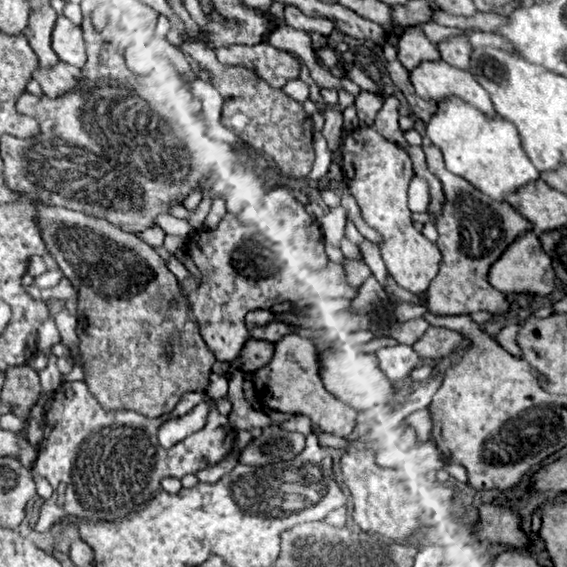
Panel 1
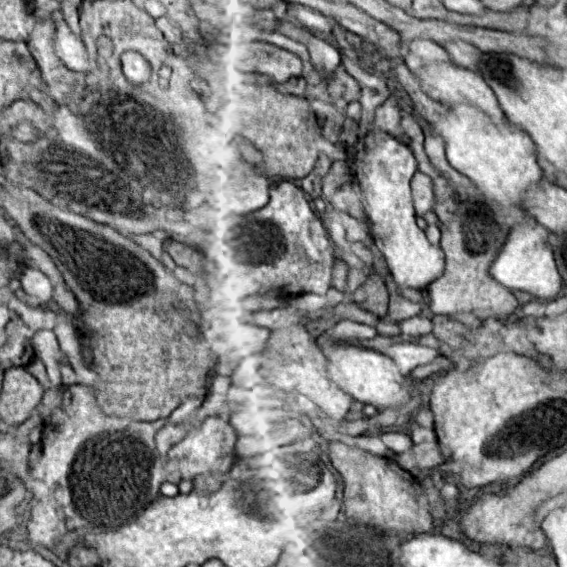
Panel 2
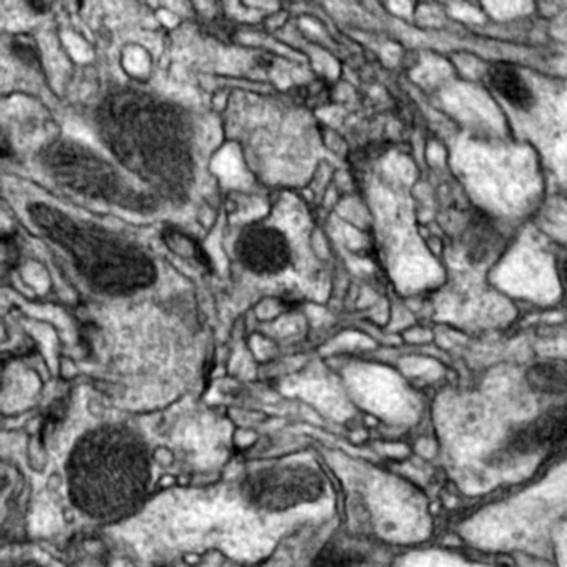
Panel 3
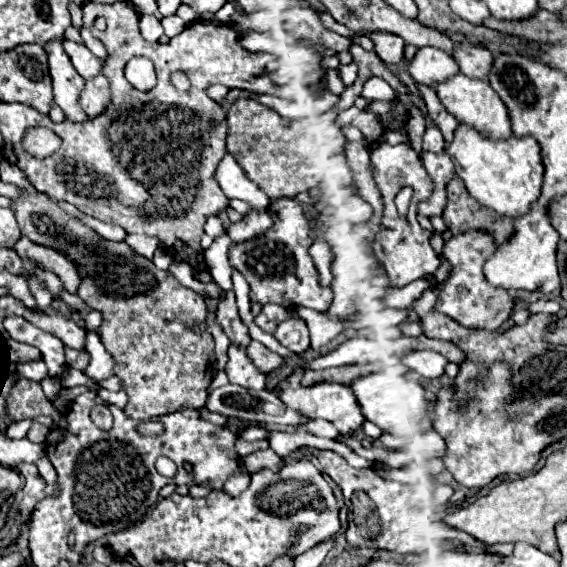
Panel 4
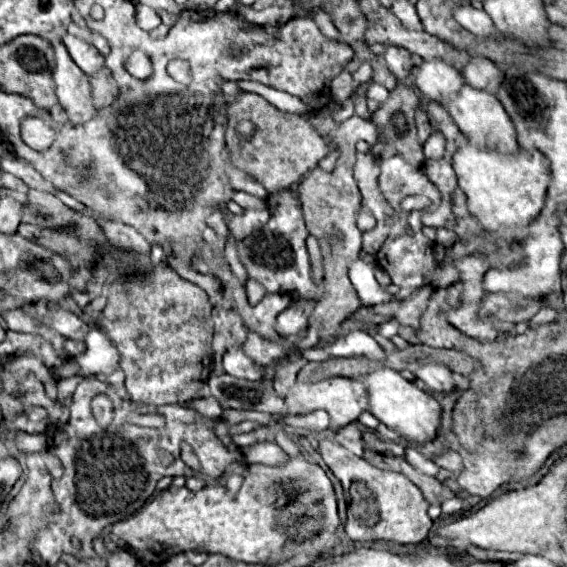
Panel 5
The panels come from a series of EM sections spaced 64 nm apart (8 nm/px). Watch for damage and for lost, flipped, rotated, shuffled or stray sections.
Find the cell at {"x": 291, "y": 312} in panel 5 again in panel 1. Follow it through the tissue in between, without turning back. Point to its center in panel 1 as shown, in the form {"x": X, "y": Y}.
{"x": 276, "y": 329}

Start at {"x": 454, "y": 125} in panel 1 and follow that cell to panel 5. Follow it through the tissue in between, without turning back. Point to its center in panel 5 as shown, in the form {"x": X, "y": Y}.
{"x": 507, "y": 191}

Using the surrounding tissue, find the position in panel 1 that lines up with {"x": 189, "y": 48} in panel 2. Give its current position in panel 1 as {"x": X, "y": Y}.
{"x": 183, "y": 34}

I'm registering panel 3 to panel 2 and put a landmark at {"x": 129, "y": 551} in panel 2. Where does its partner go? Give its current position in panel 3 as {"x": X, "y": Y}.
{"x": 128, "y": 542}

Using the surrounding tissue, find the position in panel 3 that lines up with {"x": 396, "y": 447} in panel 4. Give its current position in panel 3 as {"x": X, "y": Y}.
{"x": 391, "y": 439}

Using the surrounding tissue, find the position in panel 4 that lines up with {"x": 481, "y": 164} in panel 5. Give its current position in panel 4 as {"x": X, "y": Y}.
{"x": 479, "y": 155}

